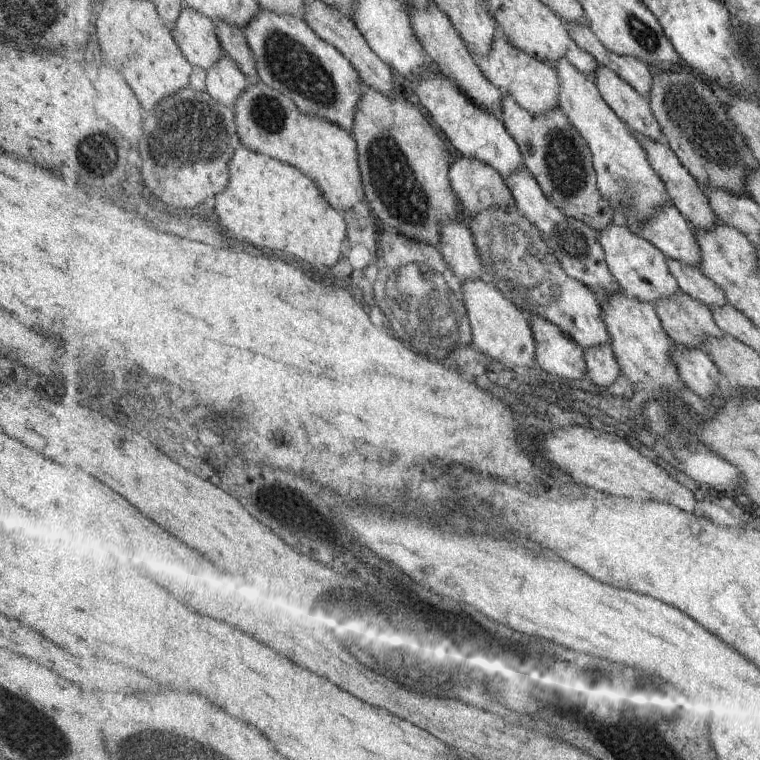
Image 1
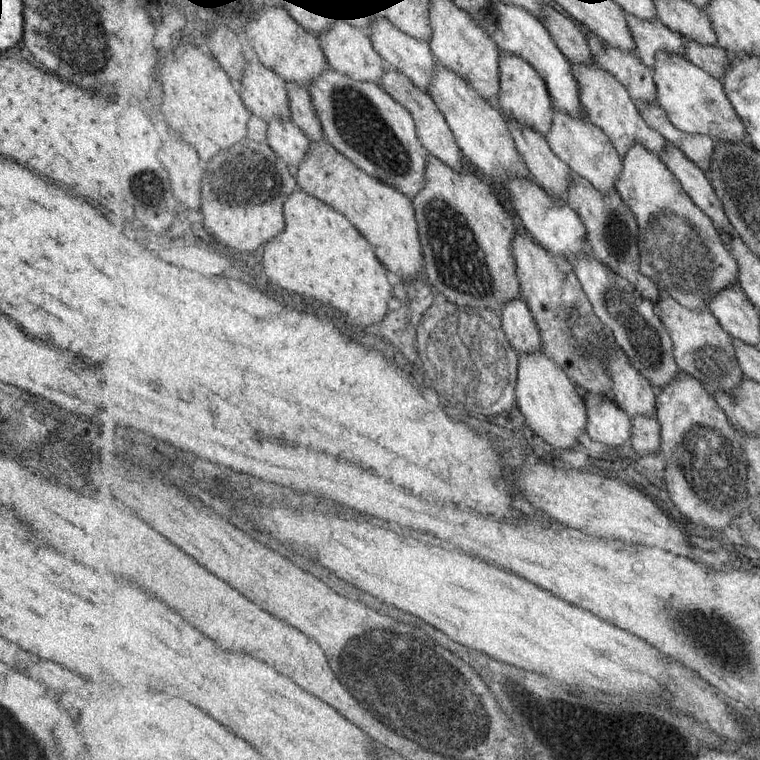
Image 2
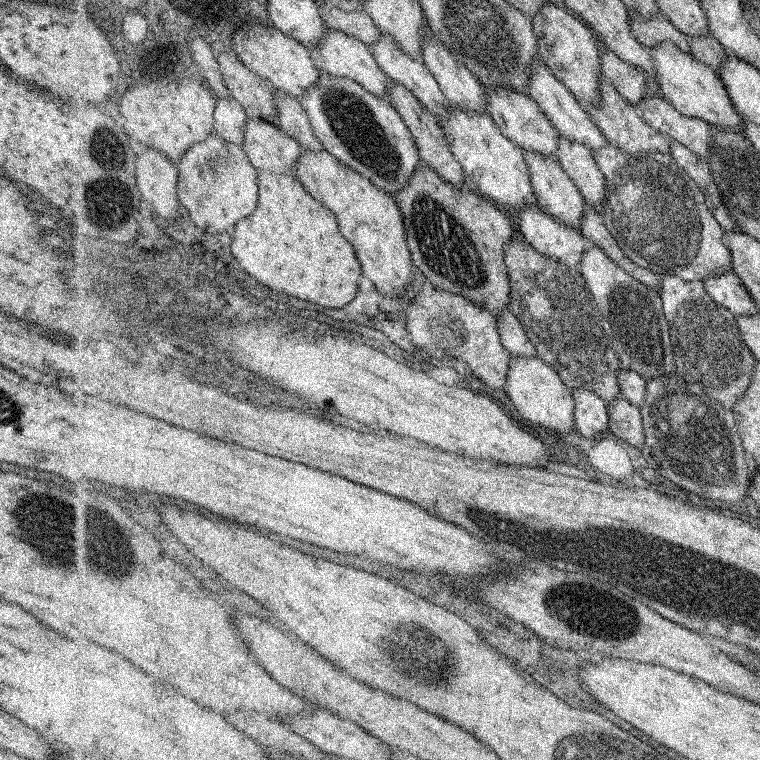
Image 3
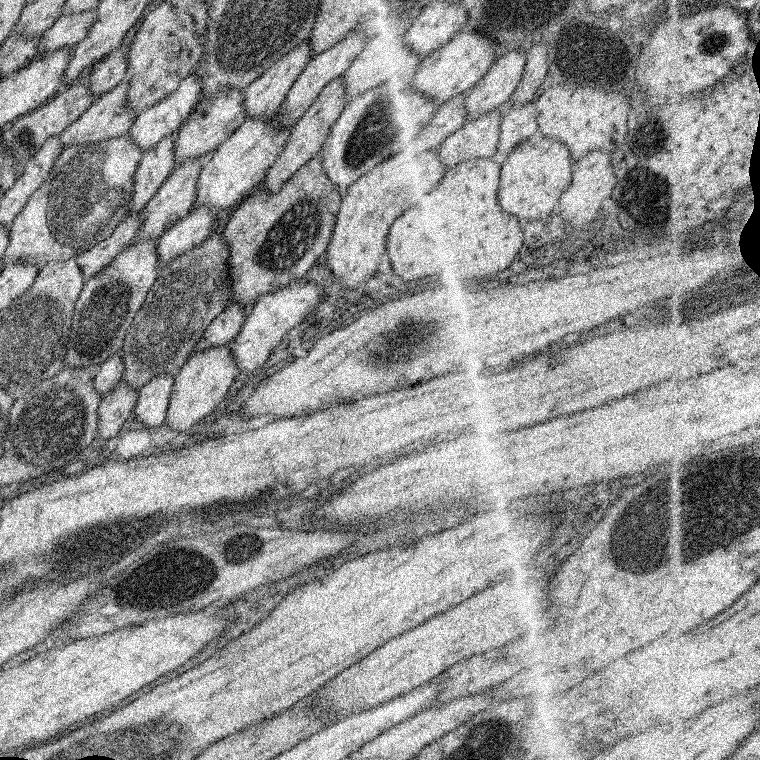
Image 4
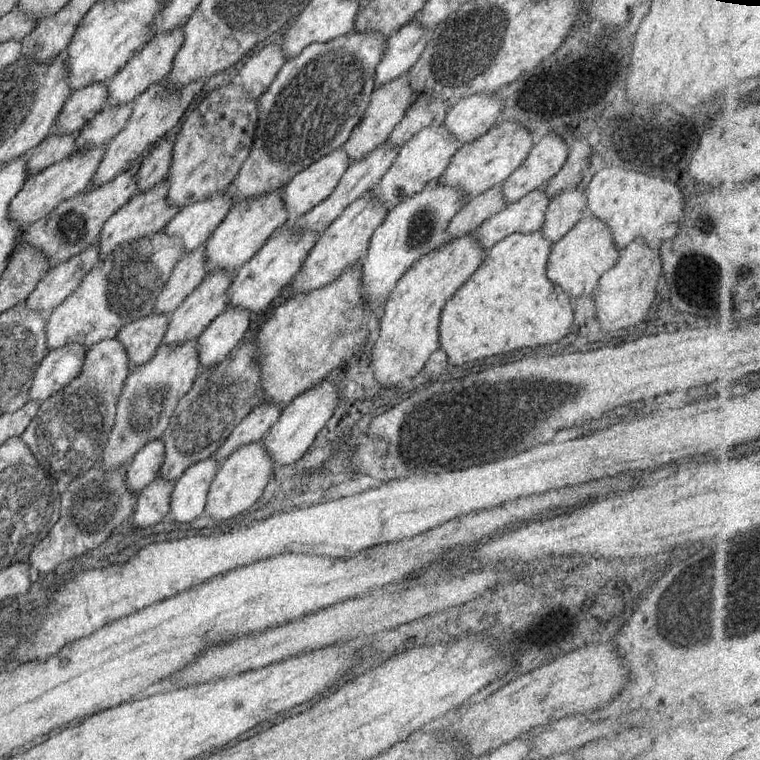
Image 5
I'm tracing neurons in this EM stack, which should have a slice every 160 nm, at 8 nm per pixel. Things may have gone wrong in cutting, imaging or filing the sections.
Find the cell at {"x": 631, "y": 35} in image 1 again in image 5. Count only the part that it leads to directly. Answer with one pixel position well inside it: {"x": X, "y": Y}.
{"x": 40, "y": 191}

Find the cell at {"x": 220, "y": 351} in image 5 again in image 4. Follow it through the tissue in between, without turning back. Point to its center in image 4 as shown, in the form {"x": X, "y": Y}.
{"x": 192, "y": 229}

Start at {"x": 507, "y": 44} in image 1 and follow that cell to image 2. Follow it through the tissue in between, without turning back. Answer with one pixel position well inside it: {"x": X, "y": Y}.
{"x": 590, "y": 152}

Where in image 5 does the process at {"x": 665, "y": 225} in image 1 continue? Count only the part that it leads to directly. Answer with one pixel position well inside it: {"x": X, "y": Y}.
{"x": 59, "y": 366}

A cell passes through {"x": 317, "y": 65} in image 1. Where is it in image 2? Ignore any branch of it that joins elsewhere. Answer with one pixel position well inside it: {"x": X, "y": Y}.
{"x": 373, "y": 129}

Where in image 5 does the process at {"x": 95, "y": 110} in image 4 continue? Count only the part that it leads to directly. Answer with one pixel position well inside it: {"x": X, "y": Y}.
{"x": 143, "y": 214}

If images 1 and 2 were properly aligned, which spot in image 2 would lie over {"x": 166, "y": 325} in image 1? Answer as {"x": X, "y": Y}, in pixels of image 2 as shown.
{"x": 207, "y": 360}

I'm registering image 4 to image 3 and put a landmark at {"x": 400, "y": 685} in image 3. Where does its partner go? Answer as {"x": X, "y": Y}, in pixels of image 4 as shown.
{"x": 352, "y": 656}

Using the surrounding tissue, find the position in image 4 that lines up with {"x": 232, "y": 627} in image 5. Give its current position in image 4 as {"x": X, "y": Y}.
{"x": 186, "y": 553}

